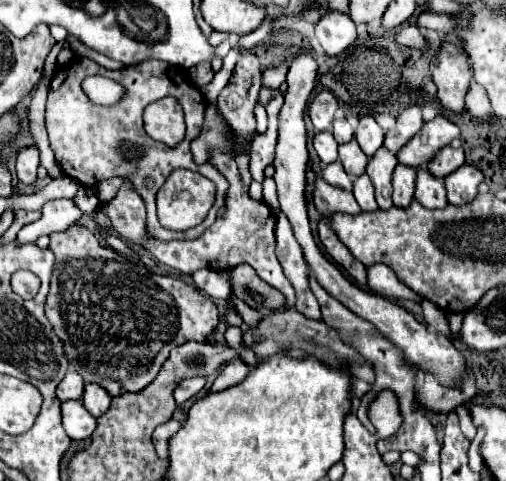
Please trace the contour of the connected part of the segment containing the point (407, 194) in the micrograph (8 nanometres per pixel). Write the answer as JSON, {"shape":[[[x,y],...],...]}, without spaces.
{"shape":[[[398,164],[392,176],[394,184],[394,194],[392,202],[396,208],[406,208],[414,200],[414,180],[416,180],[416,170],[410,166]]]}

